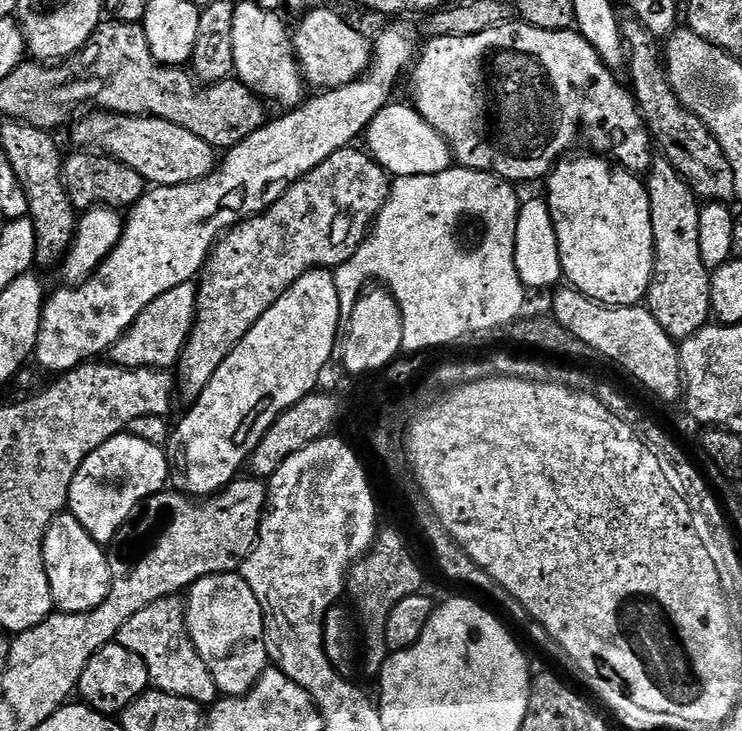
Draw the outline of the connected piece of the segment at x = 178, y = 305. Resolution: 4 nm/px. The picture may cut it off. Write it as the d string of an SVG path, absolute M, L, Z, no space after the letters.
M195 283L179 284L172 290L166 290L140 314L120 338L119 344L111 349L110 356L121 368L158 368L172 370L179 365L180 355L188 344L193 328L196 327Z

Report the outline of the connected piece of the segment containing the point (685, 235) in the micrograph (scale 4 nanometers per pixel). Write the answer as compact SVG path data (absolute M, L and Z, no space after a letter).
M667 158L653 159L646 173L646 187L652 203L650 222L656 247L646 307L673 341L683 342L709 323L713 315L710 269L702 262L702 250L698 250L698 218L702 204Z

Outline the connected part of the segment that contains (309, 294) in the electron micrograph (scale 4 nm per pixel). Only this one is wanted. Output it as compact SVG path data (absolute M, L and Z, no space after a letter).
M317 266L303 272L294 283L278 298L258 322L248 331L238 346L218 370L214 378L202 390L202 394L191 405L192 408L180 420L172 440L176 443L174 464L185 476L187 491L196 498L215 496L224 491L251 461L256 447L264 441L270 426L290 406L296 404L317 387L316 379L324 372L332 351L337 351L338 337L342 332L342 317L338 302L336 277L327 267Z

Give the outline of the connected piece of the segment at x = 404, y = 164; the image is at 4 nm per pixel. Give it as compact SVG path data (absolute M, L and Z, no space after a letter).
M390 102L372 119L366 129L367 136L367 151L372 159L393 177L421 176L424 173L444 172L453 167L451 144L437 128L430 126L430 122L411 103Z

